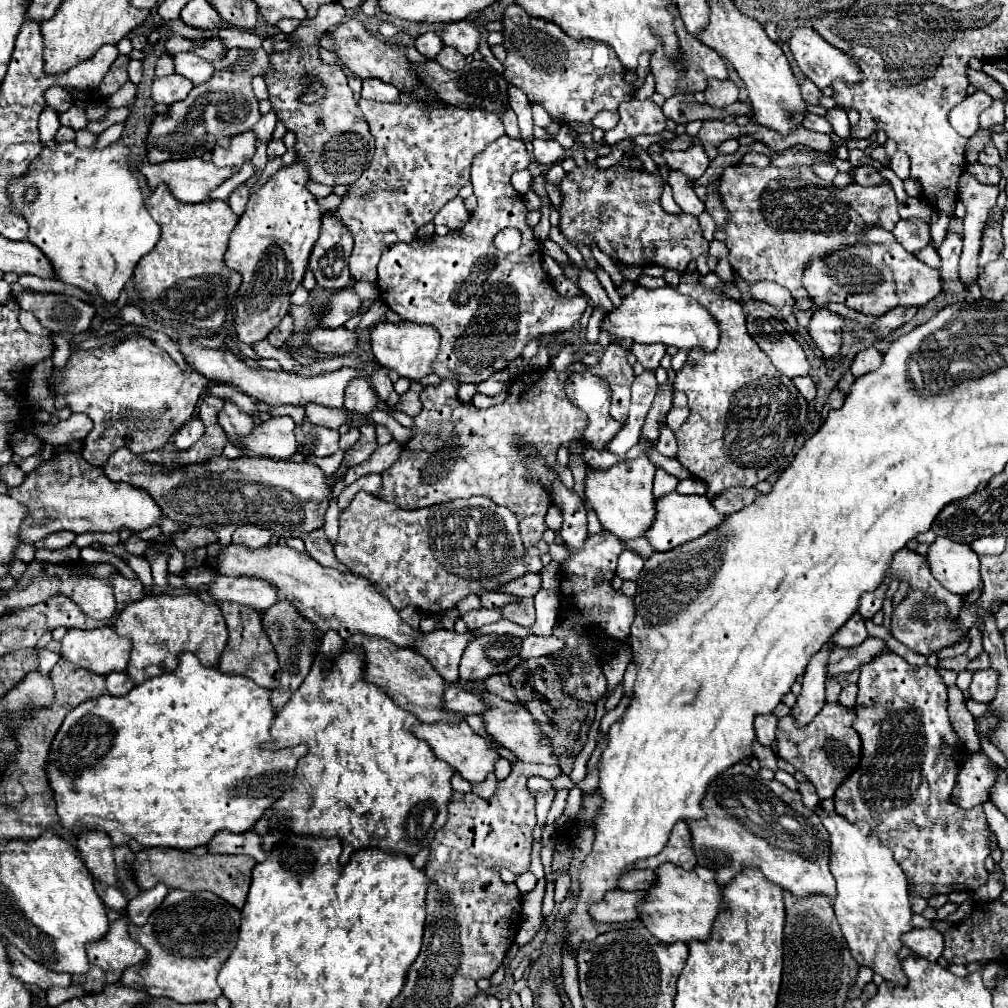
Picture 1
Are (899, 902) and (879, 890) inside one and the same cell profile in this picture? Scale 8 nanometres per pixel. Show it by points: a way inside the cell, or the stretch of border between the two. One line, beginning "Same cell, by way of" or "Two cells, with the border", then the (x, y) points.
Same cell, by way of (889, 898)

